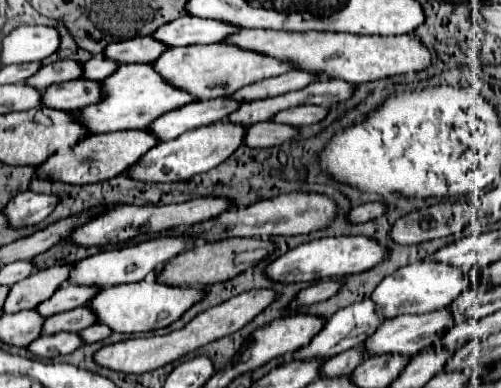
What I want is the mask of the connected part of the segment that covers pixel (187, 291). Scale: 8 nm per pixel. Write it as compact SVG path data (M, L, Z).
M143 279L139 283L127 283L119 287L105 287L87 303L91 311L95 311L97 323L103 323L111 327L115 333L143 333L143 331L155 331L161 327L171 325L175 319L179 319L191 305L195 305L203 297L201 289L195 287L171 287L171 285L159 285L153 279Z

